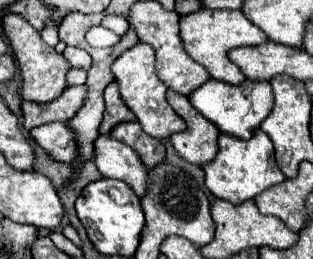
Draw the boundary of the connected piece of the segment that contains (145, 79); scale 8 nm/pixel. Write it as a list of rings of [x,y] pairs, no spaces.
[[[138,42],[134,48],[126,50],[114,64],[112,64],[112,74],[116,78],[120,96],[124,100],[124,104],[134,110],[142,130],[158,140],[170,138],[174,132],[182,132],[186,130],[186,122],[170,108],[170,104],[166,102],[166,84],[162,80],[158,80],[156,72],[154,72],[154,48],[148,44]]]

